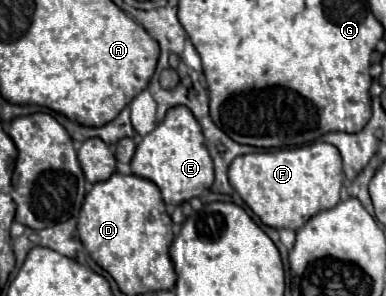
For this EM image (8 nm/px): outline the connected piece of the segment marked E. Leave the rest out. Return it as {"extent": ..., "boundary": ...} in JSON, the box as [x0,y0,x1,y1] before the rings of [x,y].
{"extent":[131,106,213,204],"boundary":[[[173,106],[167,110],[165,120],[157,124],[155,130],[145,134],[137,144],[137,150],[131,160],[131,170],[137,176],[143,176],[155,182],[163,194],[165,204],[181,204],[195,196],[201,196],[203,190],[213,184],[213,162],[203,142],[201,126],[197,124],[193,112],[185,106]]]}

